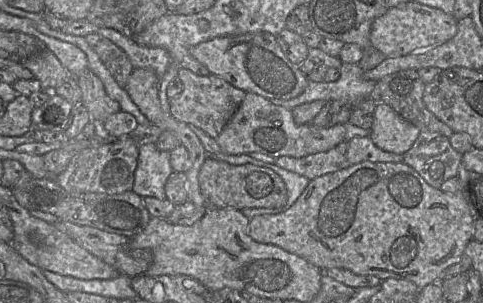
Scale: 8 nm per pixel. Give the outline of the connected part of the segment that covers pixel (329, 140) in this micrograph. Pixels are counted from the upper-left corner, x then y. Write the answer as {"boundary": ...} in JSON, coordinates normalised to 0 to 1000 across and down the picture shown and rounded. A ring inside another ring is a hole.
{"boundary":[[[509,307],[497,350],[447,455],[458,505],[497,512],[536,505],[563,521],[598,515],[623,521],[677,498],[714,465],[716,426],[710,409],[679,422],[650,416],[644,406],[613,409],[605,366],[563,340],[561,330],[528,307]]]}

